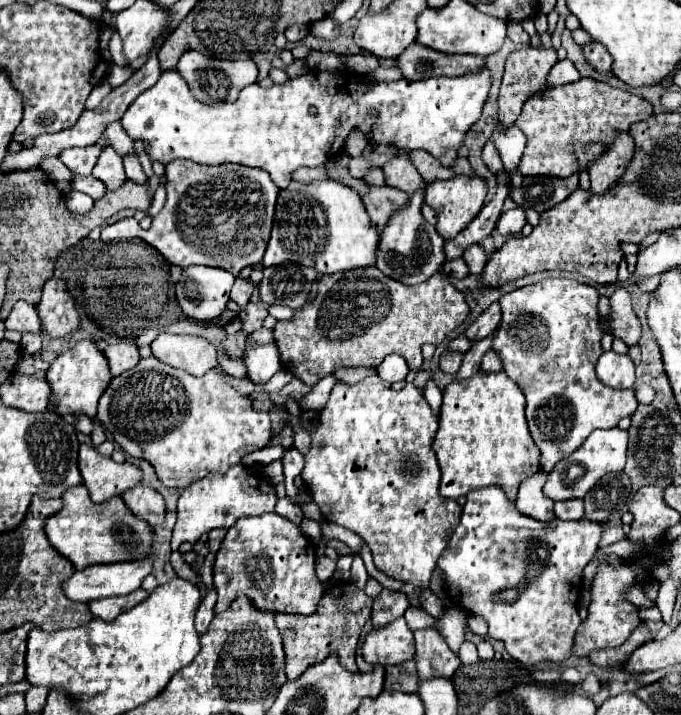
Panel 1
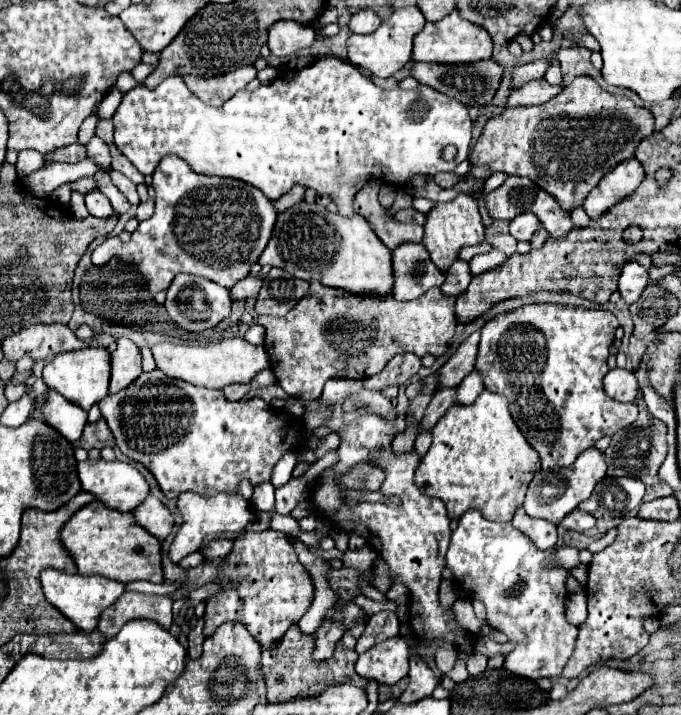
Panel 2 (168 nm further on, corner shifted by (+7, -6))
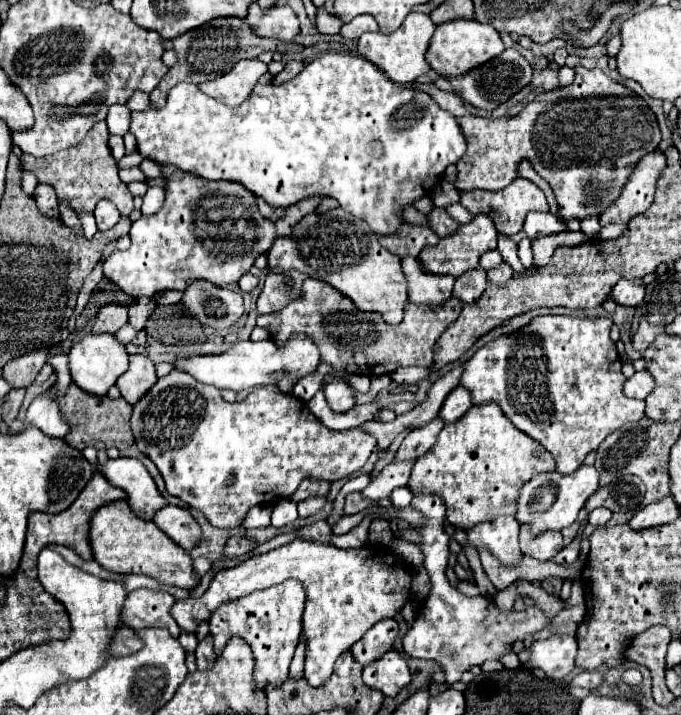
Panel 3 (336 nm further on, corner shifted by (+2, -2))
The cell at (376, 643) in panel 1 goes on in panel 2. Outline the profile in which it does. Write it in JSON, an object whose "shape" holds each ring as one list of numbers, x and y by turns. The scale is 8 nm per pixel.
{"shape":[[402,636,388,638,358,656,356,672,366,680,394,684,408,674,410,646]]}

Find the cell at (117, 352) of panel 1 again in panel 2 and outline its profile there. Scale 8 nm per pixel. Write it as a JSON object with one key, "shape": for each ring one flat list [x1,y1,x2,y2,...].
{"shape":[[120,338,116,350,110,354,112,376,110,376,110,392,118,392,126,388,132,380,136,380,142,372,140,350,128,338]]}

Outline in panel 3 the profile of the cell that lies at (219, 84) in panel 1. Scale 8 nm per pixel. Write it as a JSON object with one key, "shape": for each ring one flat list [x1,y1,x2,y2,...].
{"shape":[[239,60,237,66,233,66,233,70,217,80,205,82,201,84,201,92,205,92,207,96,221,100,223,104,237,108,255,88,257,80,261,78,261,74,267,72,267,64,259,62,259,60]]}

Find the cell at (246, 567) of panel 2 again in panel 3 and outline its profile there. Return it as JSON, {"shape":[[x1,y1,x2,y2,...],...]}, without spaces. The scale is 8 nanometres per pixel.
{"shape":[[287,580,279,586,273,586,263,592,253,592,241,600,233,600,223,604,213,612,209,620,211,638,215,644,215,654,221,656,225,644,231,638,245,640,255,656,255,670,253,670,253,684,257,690,265,692,269,686,281,686,289,676,289,664,293,652,299,642,301,634,301,614,305,606,305,590,301,584]]}

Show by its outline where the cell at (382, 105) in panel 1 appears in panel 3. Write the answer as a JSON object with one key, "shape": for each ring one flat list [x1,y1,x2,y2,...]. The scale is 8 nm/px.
{"shape":[[325,52,321,58,309,62,305,66,305,70,295,76,291,82,285,82,281,86,277,84,257,84,253,94,239,106,239,108,225,108,225,104,213,100,211,96,205,96,197,84,191,82,181,82,177,84,167,98,167,104,163,108,153,108,149,106,149,110,145,112,133,112,131,114,131,128,129,132,135,134,137,138,137,148,139,152,159,164,171,164,177,166,179,170,197,174,205,180,229,180,229,182,239,182,241,186,245,186,249,192,253,192,255,196,263,198,269,206,273,208,289,208,297,202,301,202,307,196,329,196,335,198,339,202,339,206,353,214,355,218,361,218,369,224,369,228,377,234,377,236,391,236,395,234,403,224,403,208,415,204,419,198,427,196,429,190,433,190,437,186,437,182,441,180,445,168,449,164,455,164,463,154,465,154,465,136,461,134,461,128,455,120,455,116,449,116,449,112,441,110,435,100,431,96,427,96,421,90,413,90,411,86,401,86,395,84,387,78,385,72,381,72,377,66,369,64,367,58,357,56,357,54,337,54,337,52]]}

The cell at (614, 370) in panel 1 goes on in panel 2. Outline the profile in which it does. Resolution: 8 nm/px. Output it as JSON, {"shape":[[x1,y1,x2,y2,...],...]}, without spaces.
{"shape":[[612,368,604,376,604,392,618,402,634,402,638,394,638,380,626,368]]}

